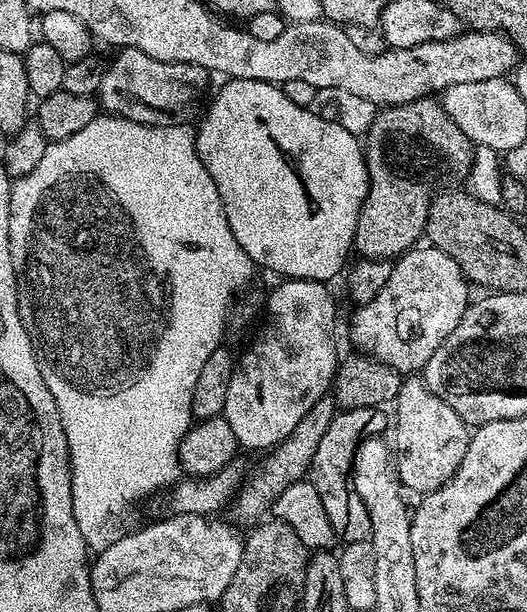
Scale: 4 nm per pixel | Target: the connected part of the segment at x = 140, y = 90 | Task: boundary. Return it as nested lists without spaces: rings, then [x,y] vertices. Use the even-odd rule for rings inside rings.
[[[121,48],[117,53],[120,54],[110,61],[98,94],[99,104],[103,108],[105,105],[109,114],[143,125],[188,125],[191,122],[192,112],[200,101],[200,93],[192,81],[172,81],[173,62],[159,61],[137,49]]]

